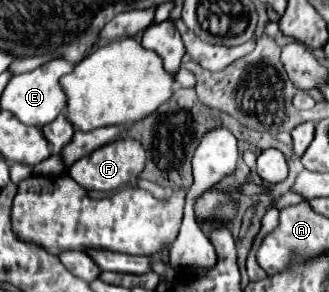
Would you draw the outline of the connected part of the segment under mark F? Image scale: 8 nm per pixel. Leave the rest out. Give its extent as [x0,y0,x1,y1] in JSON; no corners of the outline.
[68,138,144,192]

